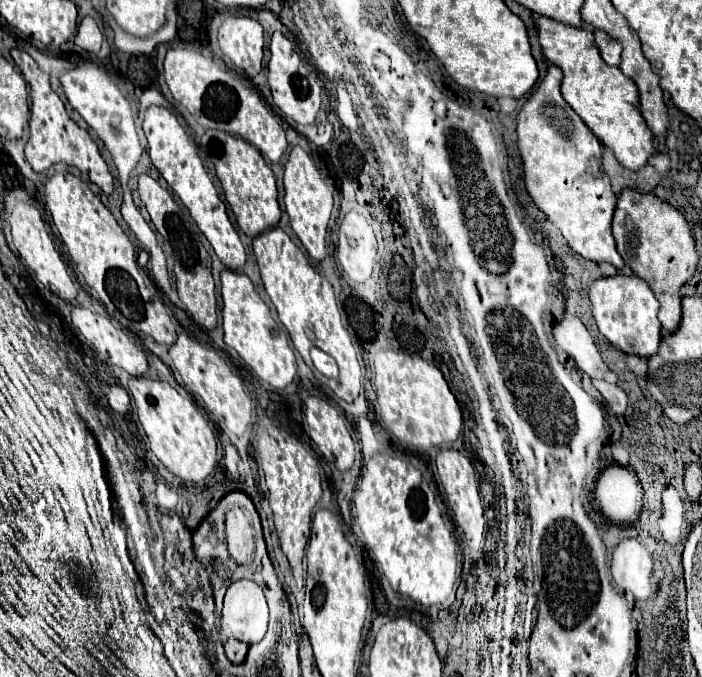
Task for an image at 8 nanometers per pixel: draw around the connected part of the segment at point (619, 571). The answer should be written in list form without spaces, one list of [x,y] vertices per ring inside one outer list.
[[[624,539],[618,543],[612,553],[610,569],[616,585],[630,591],[636,599],[648,599],[642,593],[642,583],[650,583],[652,557],[638,539]]]

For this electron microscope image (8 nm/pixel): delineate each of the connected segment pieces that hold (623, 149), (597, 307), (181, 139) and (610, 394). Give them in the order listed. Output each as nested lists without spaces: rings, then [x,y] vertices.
[[[548,17],[536,19],[538,41],[546,59],[564,71],[562,97],[582,117],[588,129],[598,137],[604,147],[610,147],[616,159],[626,169],[642,169],[650,155],[654,155],[654,135],[640,113],[640,97],[632,79],[628,79],[618,67],[608,67],[600,57],[594,41],[594,33],[588,29],[576,29]]]
[[[614,275],[614,277],[602,277],[596,279],[590,289],[588,297],[592,301],[594,309],[594,319],[598,325],[598,331],[606,337],[606,341],[624,351],[624,353],[634,353],[640,357],[652,357],[658,351],[660,345],[660,321],[656,317],[658,313],[658,301],[640,277],[636,275]]]
[[[148,107],[144,113],[143,130],[148,139],[148,153],[150,153],[152,165],[160,171],[160,175],[168,181],[172,191],[186,205],[186,209],[190,211],[192,219],[196,221],[196,225],[200,227],[200,231],[204,233],[208,243],[212,245],[212,249],[218,255],[218,259],[222,261],[222,265],[232,271],[242,271],[244,261],[246,261],[244,247],[240,243],[236,229],[232,227],[232,223],[228,219],[226,205],[218,197],[218,191],[198,157],[194,139],[184,131],[184,127],[178,123],[176,115],[172,115],[166,107]]]
[[[592,381],[592,385],[600,391],[600,395],[604,397],[606,405],[616,413],[616,415],[622,415],[626,411],[626,393],[618,387],[618,385],[612,385],[612,383],[606,383],[606,381]]]

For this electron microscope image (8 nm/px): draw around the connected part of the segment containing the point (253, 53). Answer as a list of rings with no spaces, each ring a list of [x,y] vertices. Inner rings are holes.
[[[228,17],[218,31],[220,49],[248,77],[262,69],[264,33],[262,25],[250,17]]]

